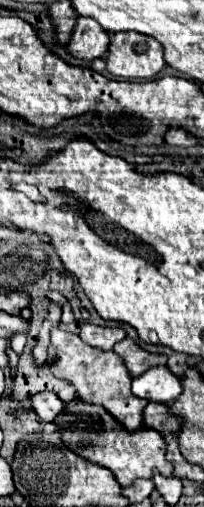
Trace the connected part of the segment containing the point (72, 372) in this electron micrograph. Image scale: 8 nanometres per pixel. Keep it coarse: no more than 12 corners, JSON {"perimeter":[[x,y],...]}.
{"perimeter":[[51,328],[47,358],[85,402],[141,430],[149,402],[113,350]]}

